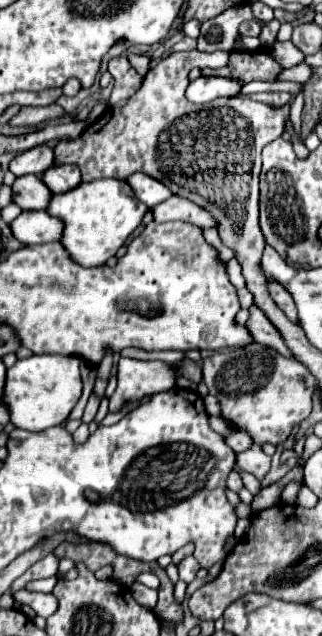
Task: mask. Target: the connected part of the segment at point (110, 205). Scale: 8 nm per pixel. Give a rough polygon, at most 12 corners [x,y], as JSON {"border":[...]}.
{"border":[[120,180],[54,194],[46,212],[80,266],[100,266],[146,206]]}

